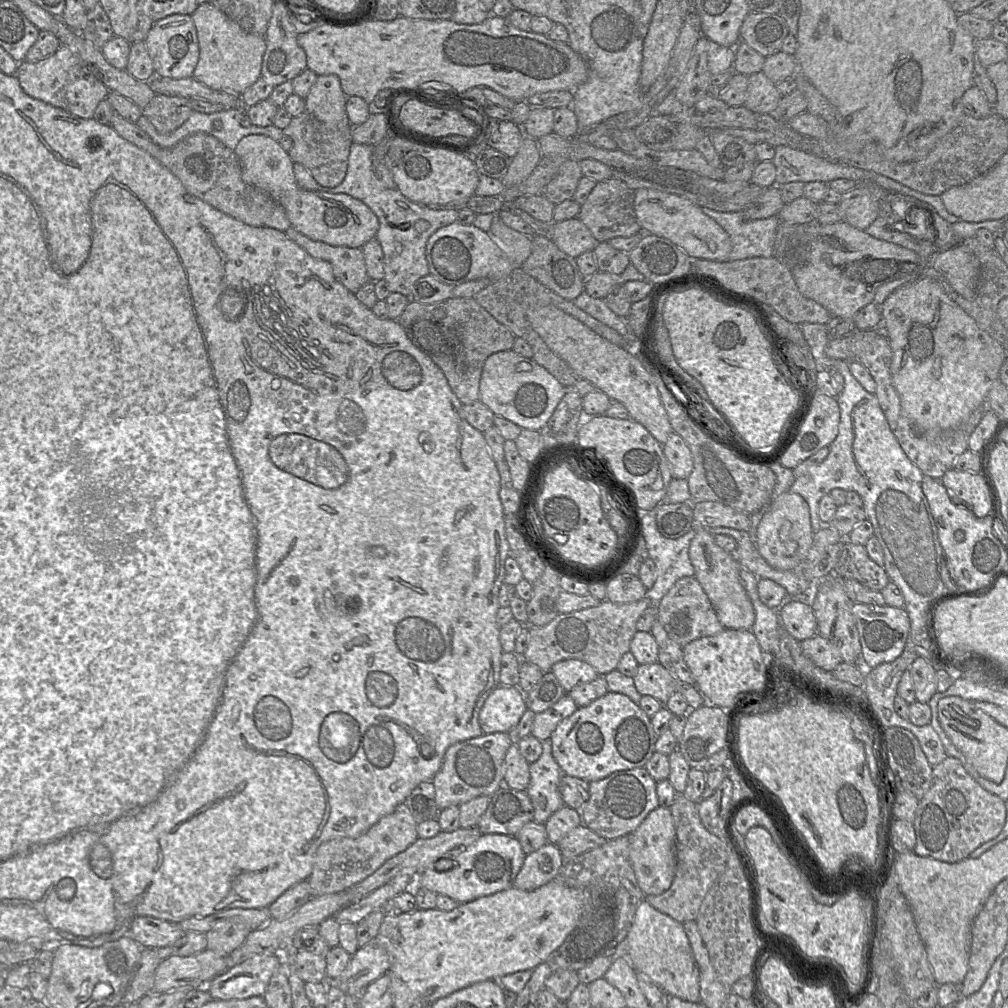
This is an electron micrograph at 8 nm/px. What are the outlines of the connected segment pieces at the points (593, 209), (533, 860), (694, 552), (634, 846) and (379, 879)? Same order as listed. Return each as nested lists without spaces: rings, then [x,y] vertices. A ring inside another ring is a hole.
[[[610,178],[598,182],[585,203],[581,205],[578,219],[599,243],[608,242],[617,237],[631,237],[644,233],[634,212],[634,190],[619,179]]]
[[[548,842],[526,855],[512,886],[524,891],[535,890],[555,879],[563,864],[564,858],[558,846]]]
[[[696,522],[696,534],[689,547],[689,558],[694,567],[694,577],[708,596],[719,622],[725,629],[750,630],[755,622],[753,605],[740,583],[742,565],[733,556],[717,546],[705,527]]]
[[[658,806],[628,835],[630,861],[644,895],[658,895],[669,889],[676,872],[676,829],[670,808]]]
[[[478,827],[472,828],[459,828],[453,832],[440,831],[439,834],[432,838],[418,838],[412,845],[406,850],[397,854],[396,856],[388,859],[380,868],[378,868],[372,875],[364,879],[363,881],[353,885],[349,888],[349,905],[358,902],[360,899],[388,883],[391,879],[399,874],[412,874],[420,875],[425,870],[433,868],[436,861],[441,858],[449,858],[449,852],[458,848],[465,848],[482,835],[482,832]]]

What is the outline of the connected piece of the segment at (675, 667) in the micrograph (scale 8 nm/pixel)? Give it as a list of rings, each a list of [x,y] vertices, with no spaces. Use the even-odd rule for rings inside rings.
[[[656,618],[650,633],[658,645],[658,662],[680,682],[696,685],[693,674],[684,661],[682,648],[672,640]]]

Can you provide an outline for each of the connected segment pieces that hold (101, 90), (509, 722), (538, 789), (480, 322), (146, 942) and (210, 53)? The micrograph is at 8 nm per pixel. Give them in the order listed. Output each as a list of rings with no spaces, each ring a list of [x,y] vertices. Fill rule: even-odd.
[[[62,45],[54,54],[43,60],[18,63],[15,75],[22,89],[29,96],[80,118],[93,118],[99,102],[105,99],[110,92],[105,84],[97,78],[94,68],[85,63],[68,47]]]
[[[498,686],[487,697],[479,713],[484,734],[509,733],[528,709],[525,694],[517,686]]]
[[[551,739],[542,742],[543,752],[539,759],[530,764],[530,782],[527,794],[531,799],[533,821],[544,824],[550,816],[565,806],[559,787],[563,772],[553,756]]]
[[[451,297],[432,304],[409,300],[397,321],[413,344],[442,370],[463,405],[479,400],[485,360],[493,353],[512,349],[515,340],[514,334],[472,297]]]
[[[143,916],[132,922],[129,935],[142,948],[156,949],[173,946],[185,933],[179,923]]]
[[[209,2],[197,6],[191,15],[196,28],[199,59],[193,78],[211,89],[240,95],[261,77],[266,49],[265,36],[243,30],[235,21]]]

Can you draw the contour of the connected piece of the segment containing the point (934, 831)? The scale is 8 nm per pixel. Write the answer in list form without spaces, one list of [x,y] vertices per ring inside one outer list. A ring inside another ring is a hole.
[[[947,756],[932,768],[930,785],[918,801],[913,827],[916,844],[913,852],[946,863],[969,857],[981,844],[1001,832],[1006,819],[1006,804],[982,788],[955,757]]]

